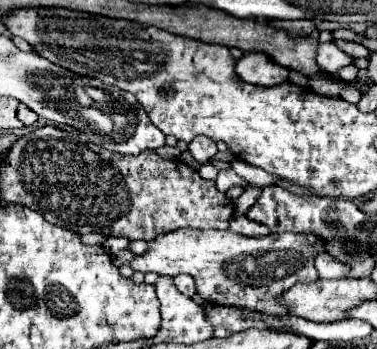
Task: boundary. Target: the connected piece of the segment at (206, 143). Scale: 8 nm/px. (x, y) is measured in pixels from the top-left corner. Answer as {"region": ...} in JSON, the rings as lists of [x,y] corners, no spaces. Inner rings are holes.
{"region":[[[196,137],[190,145],[188,145],[188,151],[192,153],[194,159],[198,159],[198,163],[206,163],[208,159],[212,159],[218,149],[216,149],[216,143],[208,137]]]}

